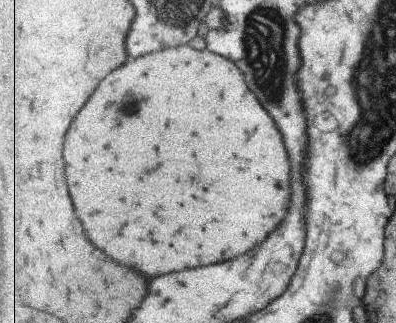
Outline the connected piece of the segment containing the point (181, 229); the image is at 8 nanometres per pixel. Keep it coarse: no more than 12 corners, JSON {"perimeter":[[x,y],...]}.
{"perimeter":[[232,61],[100,83],[64,157],[90,239],[154,277],[250,251],[290,159]]}

